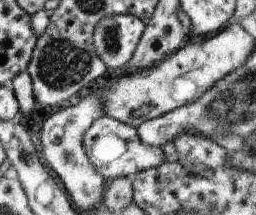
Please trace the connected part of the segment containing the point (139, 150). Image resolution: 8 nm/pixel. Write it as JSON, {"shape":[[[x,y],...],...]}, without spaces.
{"shape":[[[102,115],[85,131],[83,144],[92,165],[106,179],[134,177],[141,171],[170,161],[162,155],[162,147],[145,146],[137,134],[137,128],[123,124],[110,116]]]}

